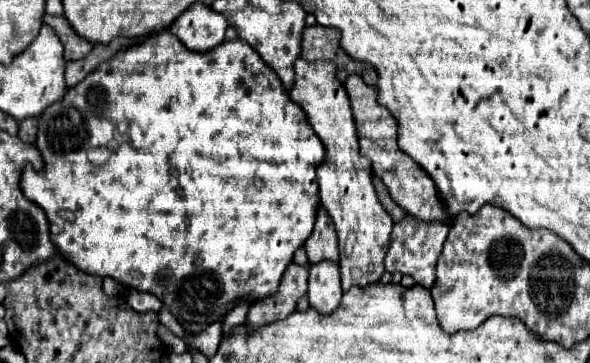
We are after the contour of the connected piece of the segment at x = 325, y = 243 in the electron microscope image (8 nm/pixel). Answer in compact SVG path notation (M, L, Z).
M318 206L318 216L314 224L314 232L308 236L304 250L308 254L310 264L318 264L322 260L334 260L338 262L338 238L334 224L330 224L328 212Z

